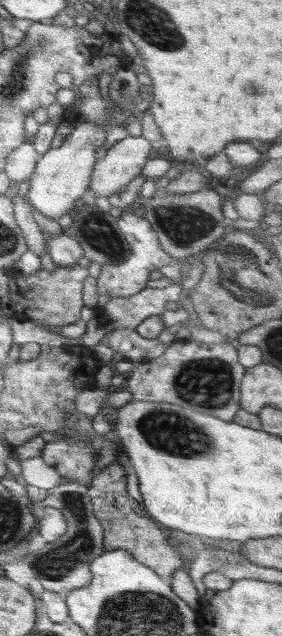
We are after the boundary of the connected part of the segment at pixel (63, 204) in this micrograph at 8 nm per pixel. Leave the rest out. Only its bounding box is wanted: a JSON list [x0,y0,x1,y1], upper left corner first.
[25,121,105,220]

